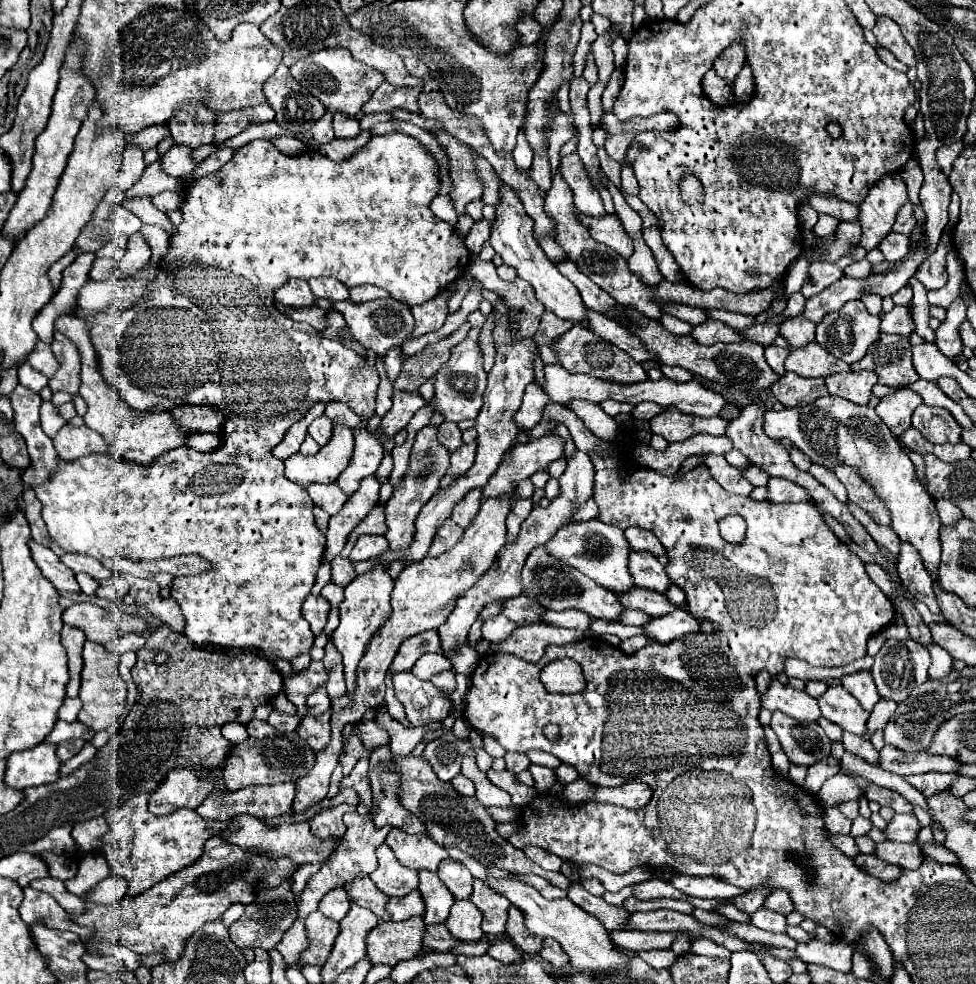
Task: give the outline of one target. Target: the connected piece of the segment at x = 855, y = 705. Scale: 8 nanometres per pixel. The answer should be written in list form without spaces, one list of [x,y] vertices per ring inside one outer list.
[[[831,685],[825,691],[825,695],[821,695],[817,701],[825,719],[829,719],[831,723],[839,725],[843,731],[849,731],[853,735],[859,737],[867,735],[865,725],[869,719],[869,711],[865,711],[859,705],[859,701],[841,685]]]

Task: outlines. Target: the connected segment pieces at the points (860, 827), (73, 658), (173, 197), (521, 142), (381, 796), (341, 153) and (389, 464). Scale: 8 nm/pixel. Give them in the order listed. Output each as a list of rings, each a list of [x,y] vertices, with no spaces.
[[[857,817],[853,819],[853,827],[851,827],[851,837],[861,837],[861,835],[867,835],[867,831],[871,829],[871,821],[869,819],[863,819],[863,817]]]
[[[63,625],[61,631],[61,645],[65,647],[65,653],[69,657],[69,683],[66,686],[67,697],[77,697],[79,693],[79,675],[83,669],[83,659],[81,659],[81,651],[83,651],[83,643],[85,643],[85,633],[79,631],[77,627],[71,625]]]
[[[163,191],[157,197],[153,197],[153,205],[159,211],[163,211],[163,213],[173,211],[173,209],[177,209],[181,205],[181,193],[177,193],[177,191]]]
[[[525,125],[519,129],[519,135],[517,135],[517,145],[513,149],[513,159],[517,163],[519,169],[527,171],[531,167],[531,159],[533,159],[533,151],[525,139]]]
[[[378,769],[369,770],[368,775],[371,777],[373,803],[377,803],[377,815],[373,823],[377,827],[391,825],[391,827],[403,829],[409,835],[413,833],[427,835],[425,825],[417,817],[413,817],[413,813],[405,811],[405,807],[399,805],[400,801],[397,797],[399,774]]]
[[[363,131],[353,139],[333,139],[331,143],[321,145],[319,151],[333,161],[343,161],[343,159],[349,159],[355,151],[359,151],[369,139],[371,139],[371,133]]]
[[[385,451],[385,457],[383,457],[381,465],[379,465],[379,471],[375,471],[375,477],[377,477],[379,485],[383,485],[383,483],[385,483],[385,479],[389,479],[391,469],[393,469],[393,457],[391,457],[391,453],[389,453],[389,451]]]

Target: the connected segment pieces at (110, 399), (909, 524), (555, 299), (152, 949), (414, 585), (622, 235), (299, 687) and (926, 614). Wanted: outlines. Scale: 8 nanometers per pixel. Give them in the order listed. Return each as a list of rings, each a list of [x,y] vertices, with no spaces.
[[[69,317],[69,321],[55,321],[55,329],[59,333],[63,333],[69,341],[75,343],[79,355],[81,355],[81,385],[79,385],[79,395],[85,399],[87,403],[87,413],[83,417],[85,425],[93,431],[97,431],[99,435],[105,437],[105,441],[109,443],[109,453],[113,457],[125,459],[125,461],[133,461],[139,465],[147,465],[151,463],[157,455],[181,447],[185,445],[185,439],[191,435],[189,431],[181,429],[175,421],[175,417],[165,411],[165,413],[151,413],[151,411],[137,411],[131,409],[125,399],[119,395],[119,391],[115,391],[99,373],[99,365],[97,365],[97,357],[93,351],[93,345],[89,341],[89,333],[87,333],[87,325],[83,321],[83,317]]]
[[[821,397],[805,407],[787,407],[781,411],[765,411],[763,431],[771,439],[789,439],[799,447],[813,463],[833,469],[837,465],[847,465],[861,475],[861,479],[875,489],[875,495],[885,503],[891,513],[891,529],[901,541],[911,543],[929,573],[937,573],[941,543],[937,539],[937,529],[941,527],[935,499],[921,485],[915,465],[909,455],[901,449],[897,437],[881,423],[879,415],[871,407],[857,407],[841,397]]]
[[[505,185],[501,189],[501,203],[497,205],[497,217],[495,217],[489,241],[491,241],[493,249],[497,251],[497,255],[503,257],[503,263],[515,267],[519,277],[533,285],[535,295],[545,305],[545,309],[553,311],[561,319],[571,321],[573,325],[589,327],[589,317],[587,317],[585,305],[581,303],[581,295],[577,295],[577,287],[573,287],[573,283],[569,283],[569,279],[565,279],[559,273],[559,269],[545,257],[543,249],[533,239],[533,219],[529,219],[529,215],[525,215],[521,201]]]
[[[217,835],[207,841],[205,853],[197,863],[169,875],[149,891],[137,897],[127,895],[121,903],[109,907],[97,907],[85,899],[87,911],[71,919],[81,925],[93,925],[97,939],[113,937],[139,955],[163,953],[167,961],[177,961],[183,955],[187,939],[205,923],[219,919],[235,903],[253,903],[259,887],[277,887],[297,869],[299,865],[291,859],[269,859],[263,851],[241,849]]]
[[[513,487],[505,495],[497,495],[495,499],[483,501],[477,517],[465,529],[463,537],[457,541],[455,547],[451,547],[449,551],[445,551],[437,557],[427,555],[417,563],[411,563],[409,567],[405,567],[399,573],[399,577],[395,581],[395,587],[393,587],[393,593],[391,593],[393,611],[391,611],[385,627],[371,639],[371,643],[365,651],[365,657],[359,663],[357,691],[351,695],[351,699],[349,699],[349,695],[343,695],[341,699],[331,701],[331,711],[333,711],[333,715],[331,715],[331,743],[325,751],[317,753],[317,763],[313,765],[313,771],[309,771],[309,775],[305,779],[297,781],[297,795],[295,795],[293,811],[297,811],[297,813],[305,811],[307,807],[325,799],[325,795],[329,791],[331,773],[337,765],[337,759],[339,759],[339,753],[341,753],[341,747],[343,747],[341,731],[347,723],[357,723],[357,719],[361,719],[361,715],[365,715],[365,711],[383,703],[385,675],[387,675],[387,669],[389,669],[391,661],[397,655],[399,645],[411,635],[441,627],[441,623],[445,623],[445,619],[453,611],[455,601],[469,587],[473,587],[473,583],[477,583],[479,577],[493,565],[497,551],[501,551],[501,547],[507,543],[505,517],[513,509],[513,497],[515,495],[517,495],[517,491]]]
[[[577,211],[577,219],[587,225],[591,237],[597,241],[597,243],[605,243],[605,245],[611,245],[615,251],[619,251],[623,255],[623,259],[629,259],[631,253],[633,253],[633,243],[629,239],[629,235],[623,231],[621,227],[621,221],[619,217],[615,215],[607,215],[607,225],[601,225],[601,219],[589,219],[587,215],[583,215],[581,211]]]
[[[311,661],[309,669],[284,680],[287,699],[297,707],[297,712],[307,715],[307,695],[327,683],[327,669],[323,661]]]
[[[905,591],[905,597],[909,597],[909,601],[917,607],[917,611],[921,613],[921,617],[923,617],[927,623],[933,623],[933,621],[937,621],[937,623],[939,623],[939,621],[945,621],[945,619],[943,619],[943,615],[933,615],[933,613],[923,605],[923,603],[917,603],[917,601],[909,595],[909,591]]]

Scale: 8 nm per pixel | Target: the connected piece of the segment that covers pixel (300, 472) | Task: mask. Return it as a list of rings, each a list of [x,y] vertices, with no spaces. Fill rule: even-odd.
[[[335,425],[333,439],[321,447],[317,455],[303,457],[301,453],[295,453],[285,459],[285,477],[303,487],[309,487],[311,483],[333,483],[348,466],[353,449],[353,431]]]

